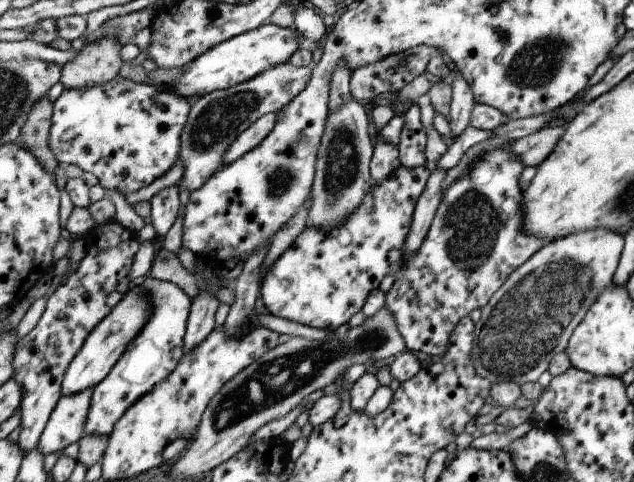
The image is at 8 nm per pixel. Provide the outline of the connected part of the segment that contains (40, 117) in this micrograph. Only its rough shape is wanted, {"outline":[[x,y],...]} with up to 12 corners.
{"outline":[[36,101],[17,142],[46,173],[63,166],[50,147],[55,103]]}

